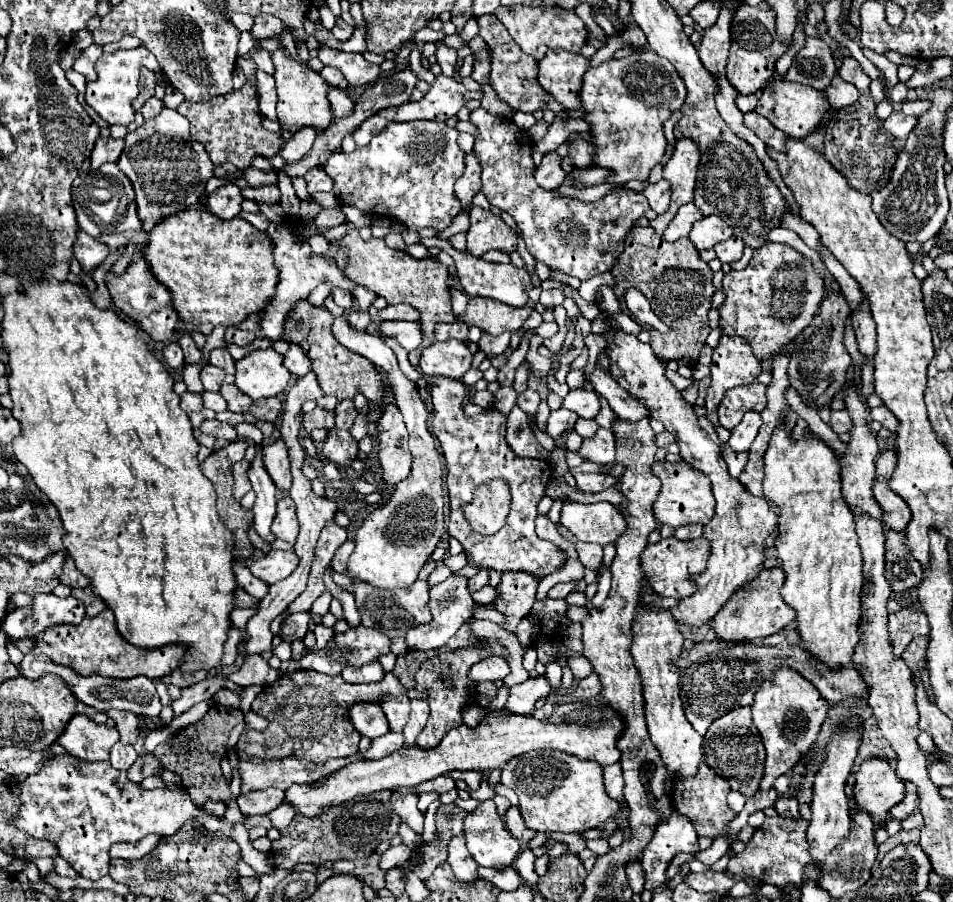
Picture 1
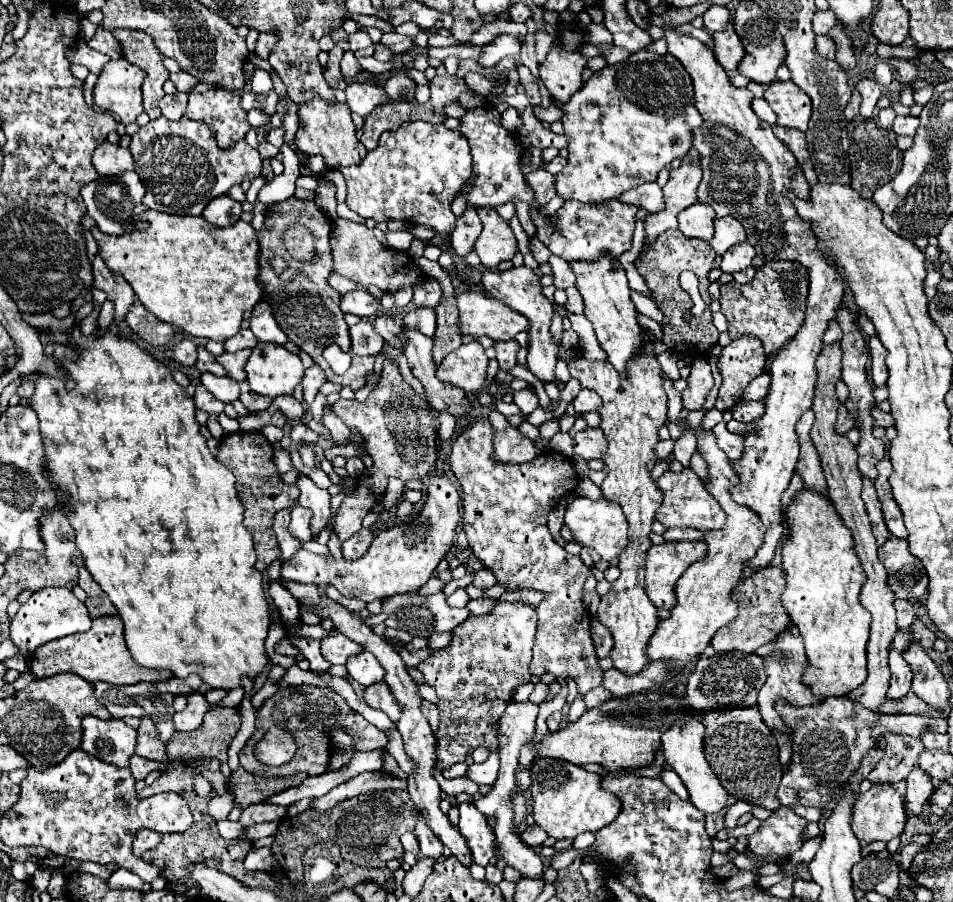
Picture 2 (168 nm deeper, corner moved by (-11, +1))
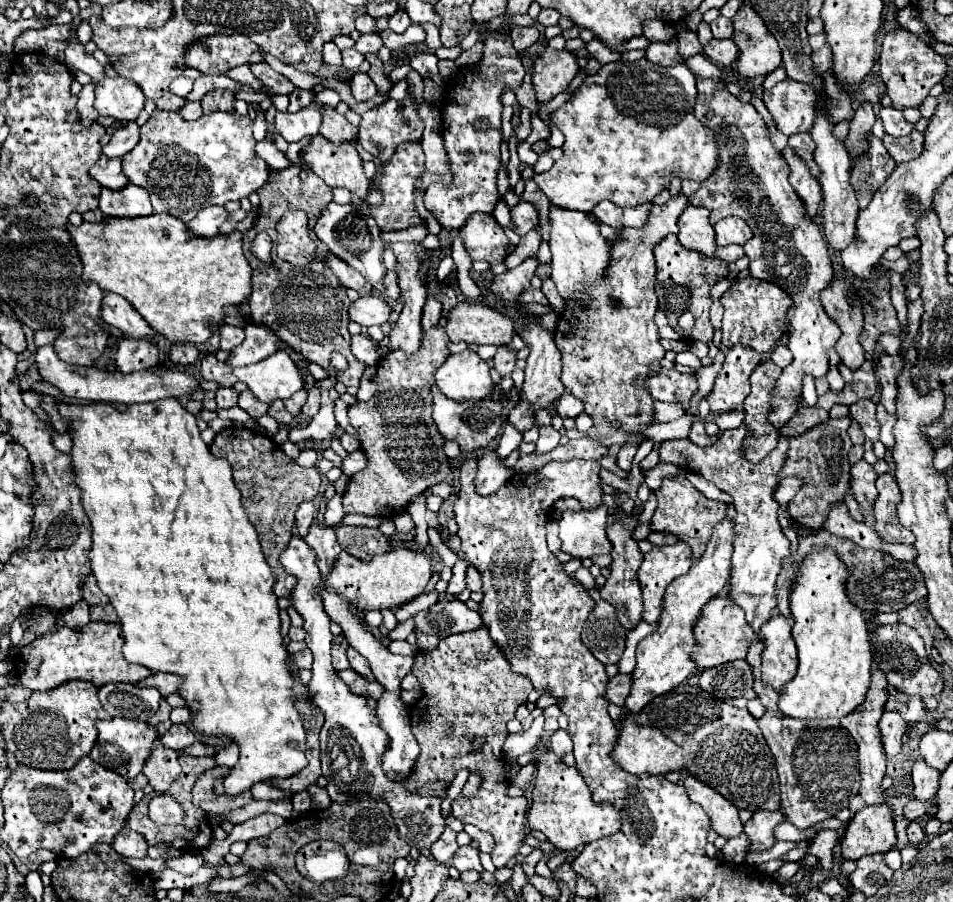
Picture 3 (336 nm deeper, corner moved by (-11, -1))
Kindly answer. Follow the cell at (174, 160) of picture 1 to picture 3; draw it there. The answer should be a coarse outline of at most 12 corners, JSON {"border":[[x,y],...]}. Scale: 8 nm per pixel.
{"border":[[152,112],[122,158],[190,222],[262,188],[252,118]]}

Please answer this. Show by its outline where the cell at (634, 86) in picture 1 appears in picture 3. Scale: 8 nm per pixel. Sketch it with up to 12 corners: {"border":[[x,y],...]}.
{"border":[[604,64],[552,114],[552,206],[652,202],[718,168],[686,64]]}

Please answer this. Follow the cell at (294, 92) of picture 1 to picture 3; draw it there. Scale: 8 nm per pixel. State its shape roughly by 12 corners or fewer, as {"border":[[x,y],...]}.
{"border":[[318,134],[304,148],[310,170],[330,188],[366,198],[370,182],[352,144]]}

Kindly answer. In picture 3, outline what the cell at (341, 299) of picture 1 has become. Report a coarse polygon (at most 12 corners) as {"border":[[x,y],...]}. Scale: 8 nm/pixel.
{"border":[[368,294],[352,302],[350,320],[368,328],[388,322],[392,308]]}

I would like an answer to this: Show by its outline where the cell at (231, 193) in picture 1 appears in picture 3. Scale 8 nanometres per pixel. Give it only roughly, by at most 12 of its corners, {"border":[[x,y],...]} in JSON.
{"border":[[224,206],[200,210],[188,230],[212,238],[226,220]]}

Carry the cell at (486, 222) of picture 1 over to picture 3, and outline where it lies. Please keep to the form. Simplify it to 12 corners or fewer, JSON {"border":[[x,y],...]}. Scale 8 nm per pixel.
{"border":[[474,214],[462,226],[472,260],[498,264],[508,238],[490,214]]}

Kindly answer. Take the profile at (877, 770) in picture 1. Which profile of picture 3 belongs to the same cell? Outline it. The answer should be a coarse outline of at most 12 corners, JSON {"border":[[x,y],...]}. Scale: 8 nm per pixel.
{"border":[[888,804],[864,806],[840,840],[844,860],[884,854],[896,832]]}

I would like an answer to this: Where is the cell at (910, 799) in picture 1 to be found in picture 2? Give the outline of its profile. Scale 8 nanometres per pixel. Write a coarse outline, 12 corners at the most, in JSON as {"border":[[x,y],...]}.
{"border":[[922,770],[906,778],[906,810],[922,814],[934,792],[932,778]]}

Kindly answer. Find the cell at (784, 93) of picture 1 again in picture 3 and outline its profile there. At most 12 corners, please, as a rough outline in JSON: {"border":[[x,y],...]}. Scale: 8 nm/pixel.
{"border":[[790,78],[764,92],[786,136],[810,130],[814,88]]}

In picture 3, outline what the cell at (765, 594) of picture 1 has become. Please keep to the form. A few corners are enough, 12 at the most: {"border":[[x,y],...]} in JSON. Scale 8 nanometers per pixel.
{"border":[[728,596],[702,608],[690,656],[698,670],[744,658],[756,642]]}

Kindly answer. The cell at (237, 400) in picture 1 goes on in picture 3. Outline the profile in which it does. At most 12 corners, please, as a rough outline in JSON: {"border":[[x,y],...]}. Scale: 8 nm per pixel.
{"border":[[250,390],[240,394],[238,406],[252,418],[264,416],[266,402],[260,402]]}

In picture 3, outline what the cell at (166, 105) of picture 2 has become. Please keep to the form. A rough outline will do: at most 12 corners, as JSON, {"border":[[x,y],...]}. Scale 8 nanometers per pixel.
{"border":[[186,102],[180,114],[186,120],[202,116],[200,102]]}

